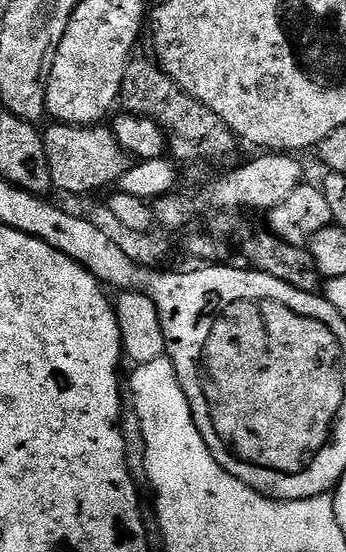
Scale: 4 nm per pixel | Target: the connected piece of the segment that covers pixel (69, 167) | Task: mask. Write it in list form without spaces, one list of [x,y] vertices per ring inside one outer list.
[[[56,121],[48,124],[49,128],[44,128],[43,138],[45,141],[45,153],[47,155],[47,165],[51,171],[51,181],[54,188],[59,192],[66,191],[69,195],[89,195],[92,191],[101,191],[104,187],[120,184],[121,178],[128,173],[131,166],[130,156],[125,154],[125,150],[115,141],[112,130],[105,125],[94,125],[92,127],[76,127],[70,123],[59,123]]]

